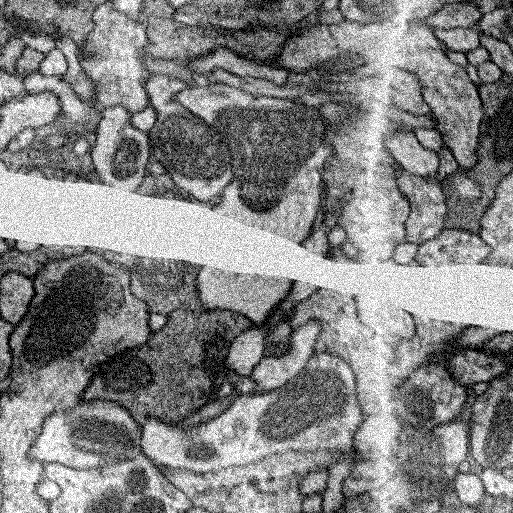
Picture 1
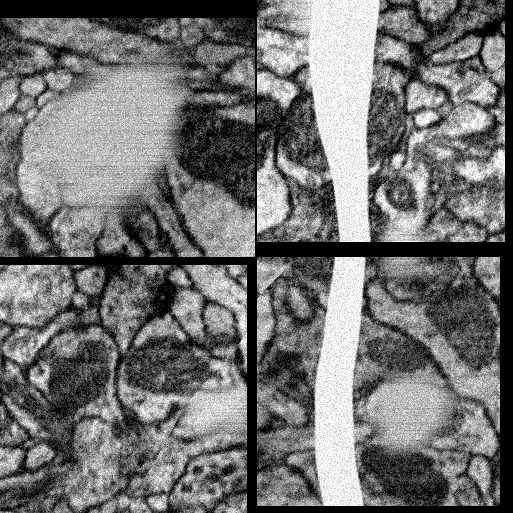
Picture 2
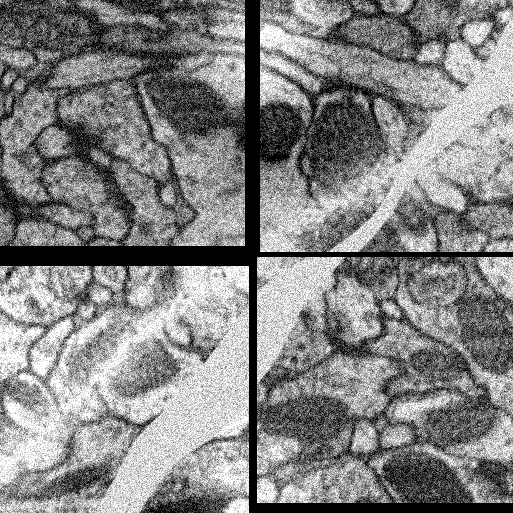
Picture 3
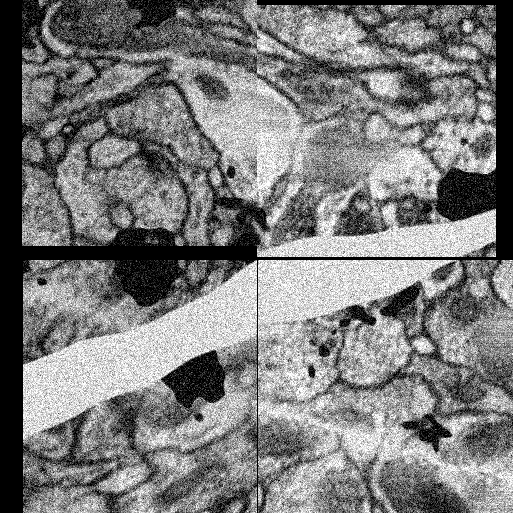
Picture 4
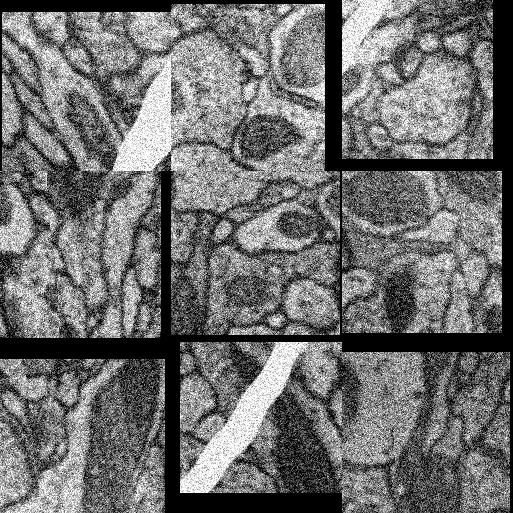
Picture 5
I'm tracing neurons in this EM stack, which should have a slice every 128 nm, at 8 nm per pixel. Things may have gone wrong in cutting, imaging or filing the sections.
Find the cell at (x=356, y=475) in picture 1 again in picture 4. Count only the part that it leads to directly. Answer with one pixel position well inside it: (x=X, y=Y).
(x=105, y=429)

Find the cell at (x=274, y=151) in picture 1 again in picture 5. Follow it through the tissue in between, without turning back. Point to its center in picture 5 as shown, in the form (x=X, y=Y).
(x=368, y=400)

